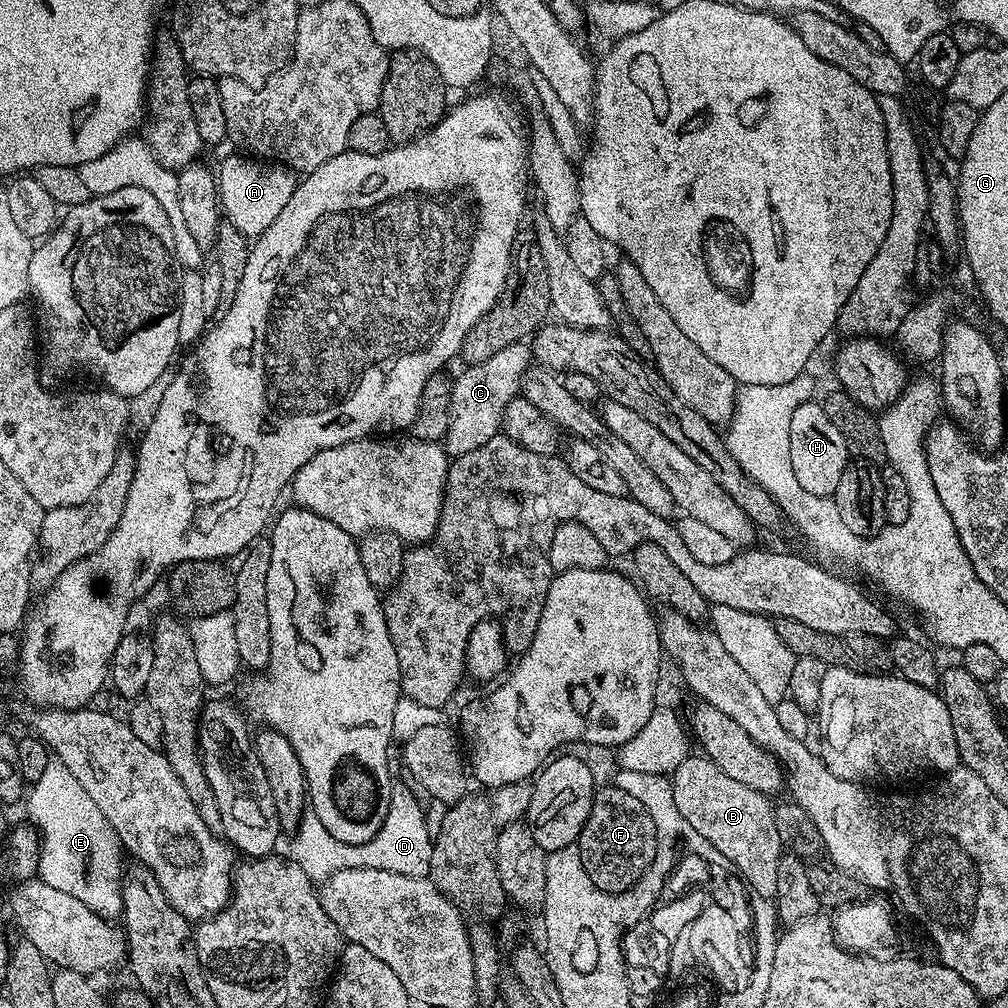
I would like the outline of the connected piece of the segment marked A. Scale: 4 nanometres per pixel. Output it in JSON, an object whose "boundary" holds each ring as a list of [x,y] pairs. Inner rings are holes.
{"boundary":[[[248,154],[240,155],[244,156],[226,157],[220,164],[220,170],[218,168],[219,201],[226,220],[244,237],[255,238],[267,230],[278,214],[282,214],[298,180],[293,169],[283,164],[253,158]]]}

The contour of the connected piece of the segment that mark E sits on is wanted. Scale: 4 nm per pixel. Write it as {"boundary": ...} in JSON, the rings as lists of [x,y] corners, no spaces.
{"boundary":[[[50,762],[46,770],[42,770],[42,778],[38,778],[27,789],[26,803],[28,802],[28,816],[33,825],[38,829],[40,841],[40,858],[37,862],[39,879],[45,880],[54,890],[63,890],[66,894],[78,898],[78,902],[84,902],[88,908],[93,908],[99,916],[116,918],[123,913],[123,898],[121,896],[122,867],[120,868],[120,856],[122,857],[122,845],[116,832],[106,822],[106,814],[94,806],[94,798],[82,790],[82,782],[66,770],[66,766],[59,762]]]}

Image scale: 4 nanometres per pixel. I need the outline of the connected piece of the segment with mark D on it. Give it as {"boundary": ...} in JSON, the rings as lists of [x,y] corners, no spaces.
{"boundary":[[[400,782],[393,783],[390,794],[390,806],[382,822],[382,830],[365,844],[347,844],[338,842],[318,822],[315,814],[304,814],[296,828],[292,840],[291,859],[302,869],[309,880],[323,882],[329,880],[338,870],[351,868],[389,868],[394,874],[406,874],[410,878],[427,876],[430,870],[430,854],[434,836],[428,833],[428,820],[424,817],[424,808],[420,800]]]}

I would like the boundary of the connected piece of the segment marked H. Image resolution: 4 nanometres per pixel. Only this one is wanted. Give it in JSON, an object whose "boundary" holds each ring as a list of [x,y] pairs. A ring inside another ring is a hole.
{"boundary":[[[815,399],[806,401],[798,410],[794,410],[794,419],[790,422],[790,462],[794,466],[802,490],[815,496],[835,497],[842,470],[850,463],[846,442],[842,442],[842,433],[830,422],[823,403]]]}

